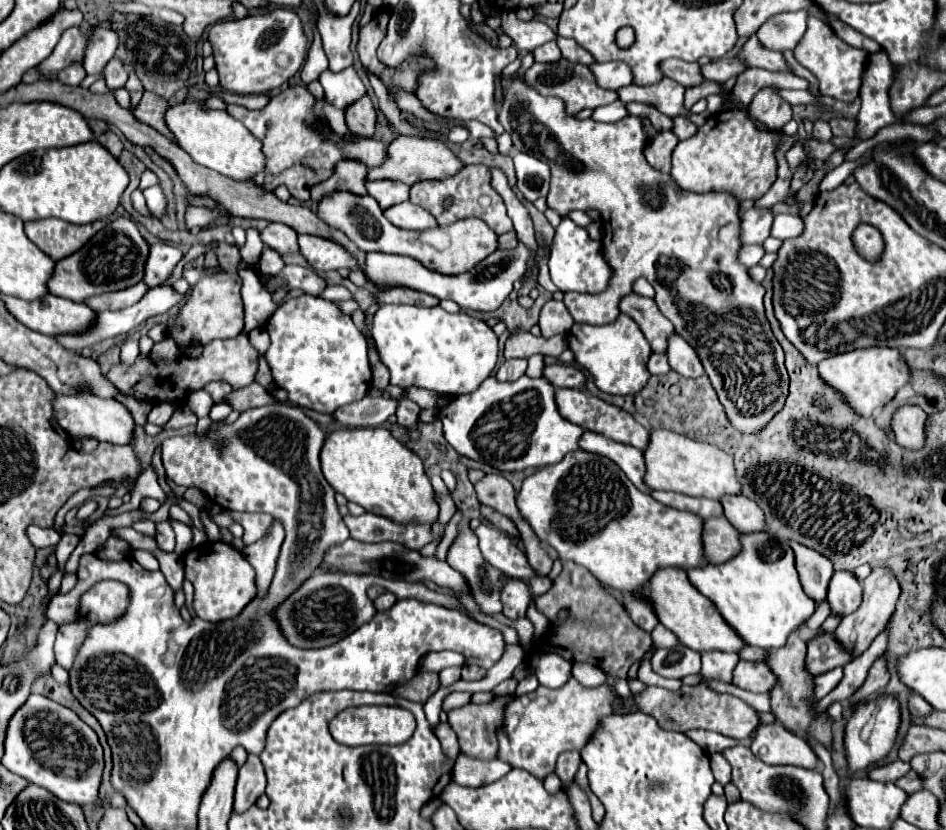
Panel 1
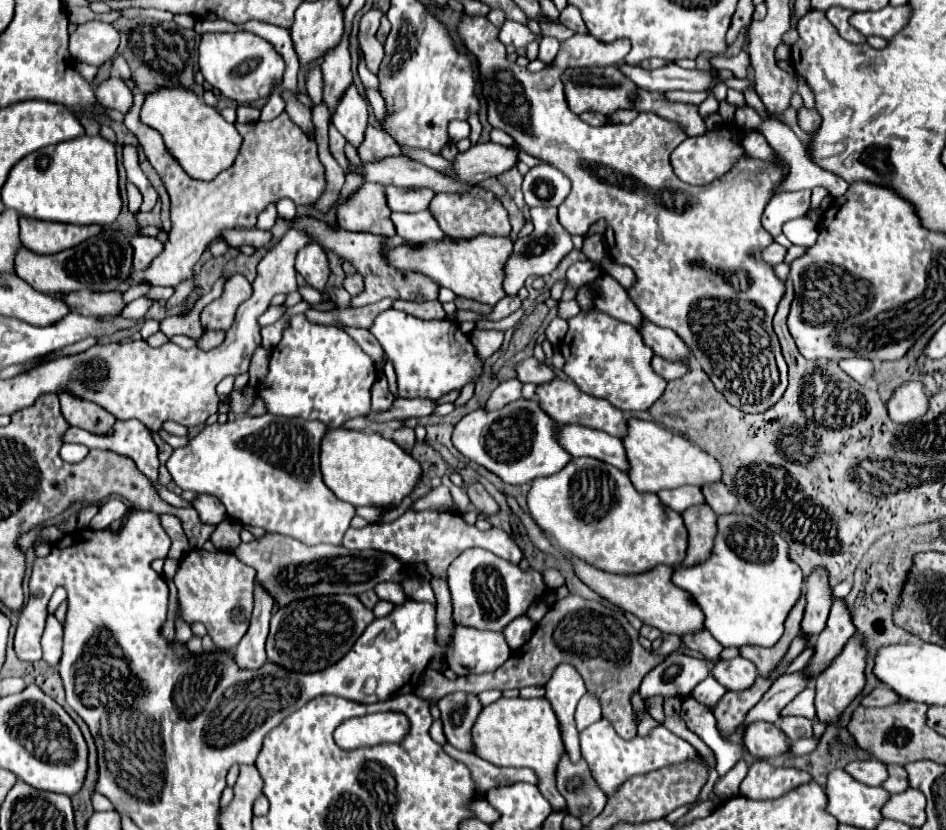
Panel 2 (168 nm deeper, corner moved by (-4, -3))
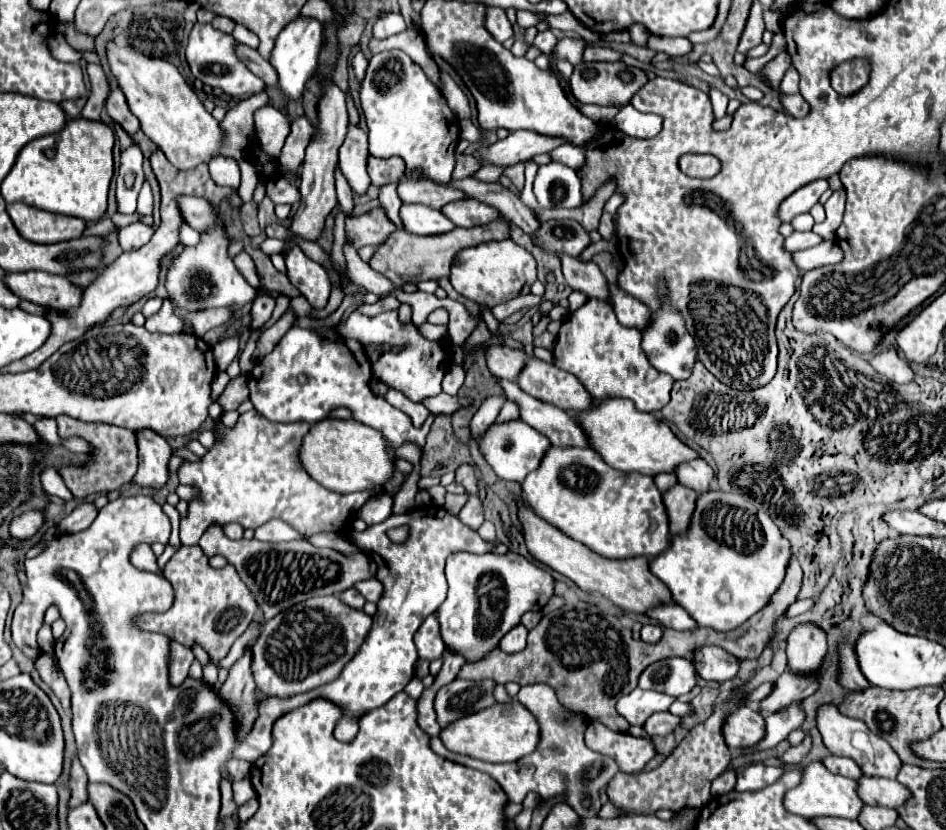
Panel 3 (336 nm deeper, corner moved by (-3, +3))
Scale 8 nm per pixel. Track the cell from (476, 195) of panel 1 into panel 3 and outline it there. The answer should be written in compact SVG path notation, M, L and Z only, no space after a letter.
M475 199L457 201L447 205L447 209L441 209L457 227L475 227L475 225L487 225L495 219L499 219L499 211L487 203L479 203Z

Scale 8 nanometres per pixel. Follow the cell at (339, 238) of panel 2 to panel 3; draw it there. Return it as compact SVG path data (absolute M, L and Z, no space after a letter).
M501 217L493 223L479 225L465 229L457 227L449 233L441 235L419 236L407 231L395 231L391 237L377 247L377 253L371 257L369 265L371 269L383 273L387 279L391 279L395 285L405 285L405 283L419 283L425 280L438 280L449 275L449 267L455 259L455 255L467 247L489 243L489 241L503 241L509 239L509 223L503 221Z

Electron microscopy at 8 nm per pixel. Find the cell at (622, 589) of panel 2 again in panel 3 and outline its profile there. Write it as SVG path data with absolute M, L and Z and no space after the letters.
M517 501L517 509L519 509L519 521L523 527L525 545L531 557L551 567L553 571L561 573L563 577L571 579L575 585L579 585L579 589L597 591L609 601L613 601L617 607L621 607L623 611L631 611L631 613L645 613L657 603L673 603L671 593L667 593L667 587L661 581L657 581L655 575L651 575L647 557L631 557L631 559L601 557L599 553L591 551L583 543L567 537L557 527L537 517L525 501Z

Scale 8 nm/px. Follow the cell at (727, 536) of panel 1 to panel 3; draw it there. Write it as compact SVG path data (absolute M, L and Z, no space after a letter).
M673 485L663 493L663 505L669 517L669 531L671 535L683 533L691 523L691 509L695 509L697 493L683 485Z

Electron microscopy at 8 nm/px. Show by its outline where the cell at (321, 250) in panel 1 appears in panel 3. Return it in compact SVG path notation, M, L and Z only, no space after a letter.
M291 247L285 255L285 267L289 281L301 291L301 295L311 303L313 309L323 309L329 299L331 281L327 271L305 257L305 253L299 247Z

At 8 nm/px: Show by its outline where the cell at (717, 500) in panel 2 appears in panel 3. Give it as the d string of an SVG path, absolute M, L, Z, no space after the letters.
M703 459L685 461L675 467L677 481L697 493L705 493L709 489L709 481L713 479L713 469Z

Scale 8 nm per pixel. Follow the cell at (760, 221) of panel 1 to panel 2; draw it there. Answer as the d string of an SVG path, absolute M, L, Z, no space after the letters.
M792 191L792 193L778 193L770 199L762 213L762 225L772 235L778 237L782 225L790 219L806 215L810 207L810 191Z

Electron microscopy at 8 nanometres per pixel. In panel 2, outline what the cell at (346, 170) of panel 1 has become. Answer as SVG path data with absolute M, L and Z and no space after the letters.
M362 183L344 203L336 205L336 221L346 231L372 231L374 235L394 237L384 187Z

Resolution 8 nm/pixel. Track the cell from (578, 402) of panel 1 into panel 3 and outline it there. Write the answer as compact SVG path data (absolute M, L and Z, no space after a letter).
M529 357L525 361L517 383L525 393L545 403L557 405L565 411L579 411L591 407L591 397L583 389L583 385L579 385L579 379L537 357Z

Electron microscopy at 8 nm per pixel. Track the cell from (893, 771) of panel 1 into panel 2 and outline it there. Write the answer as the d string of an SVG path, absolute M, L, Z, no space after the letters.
M878 759L852 761L844 769L864 785L882 785L888 779L888 767Z

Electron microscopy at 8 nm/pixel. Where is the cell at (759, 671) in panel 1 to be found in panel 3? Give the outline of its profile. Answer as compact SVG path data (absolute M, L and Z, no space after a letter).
M705 645L693 651L695 671L705 681L727 681L739 671L739 659L715 645Z

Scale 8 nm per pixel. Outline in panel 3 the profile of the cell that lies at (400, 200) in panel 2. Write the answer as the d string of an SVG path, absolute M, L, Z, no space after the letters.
M399 181L397 193L403 203L421 203L429 205L433 209L441 209L451 201L461 201L469 199L467 193L447 187L447 185L435 185L431 181Z

